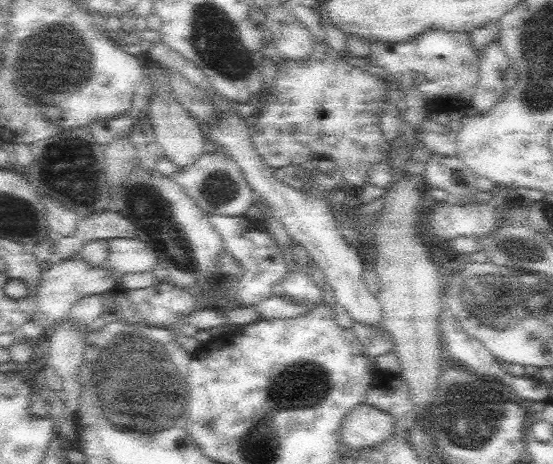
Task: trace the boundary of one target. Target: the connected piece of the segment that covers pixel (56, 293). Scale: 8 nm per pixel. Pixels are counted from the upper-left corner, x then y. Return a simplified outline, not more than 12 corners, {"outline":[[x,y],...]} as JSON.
{"outline":[[73,256],[44,266],[31,320],[49,332],[119,276]]}

